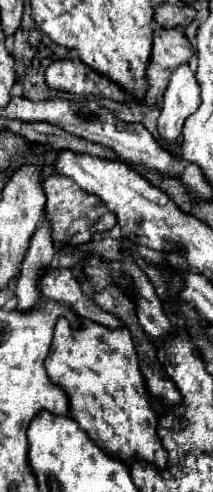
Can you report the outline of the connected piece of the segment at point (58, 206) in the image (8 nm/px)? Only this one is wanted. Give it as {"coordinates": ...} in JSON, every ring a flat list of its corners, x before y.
{"coordinates":[[55,173,45,179,43,189,47,195,45,211,47,211,47,217,51,219,51,225,53,225,53,239,59,243,65,243,65,245,79,245,81,243,83,245,83,243,91,241,91,237,95,233,107,233,117,223,115,213,111,213,97,195,79,189,79,185,75,181,71,181,69,177]]}

